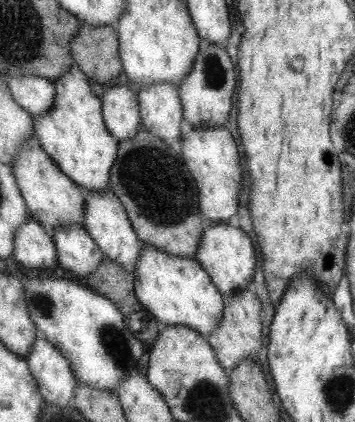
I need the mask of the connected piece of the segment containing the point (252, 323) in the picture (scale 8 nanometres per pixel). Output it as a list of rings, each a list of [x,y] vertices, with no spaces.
[[[247,289],[235,296],[225,296],[222,320],[218,328],[205,338],[226,372],[231,372],[245,358],[255,358],[257,346],[261,346],[261,304],[255,294]]]

